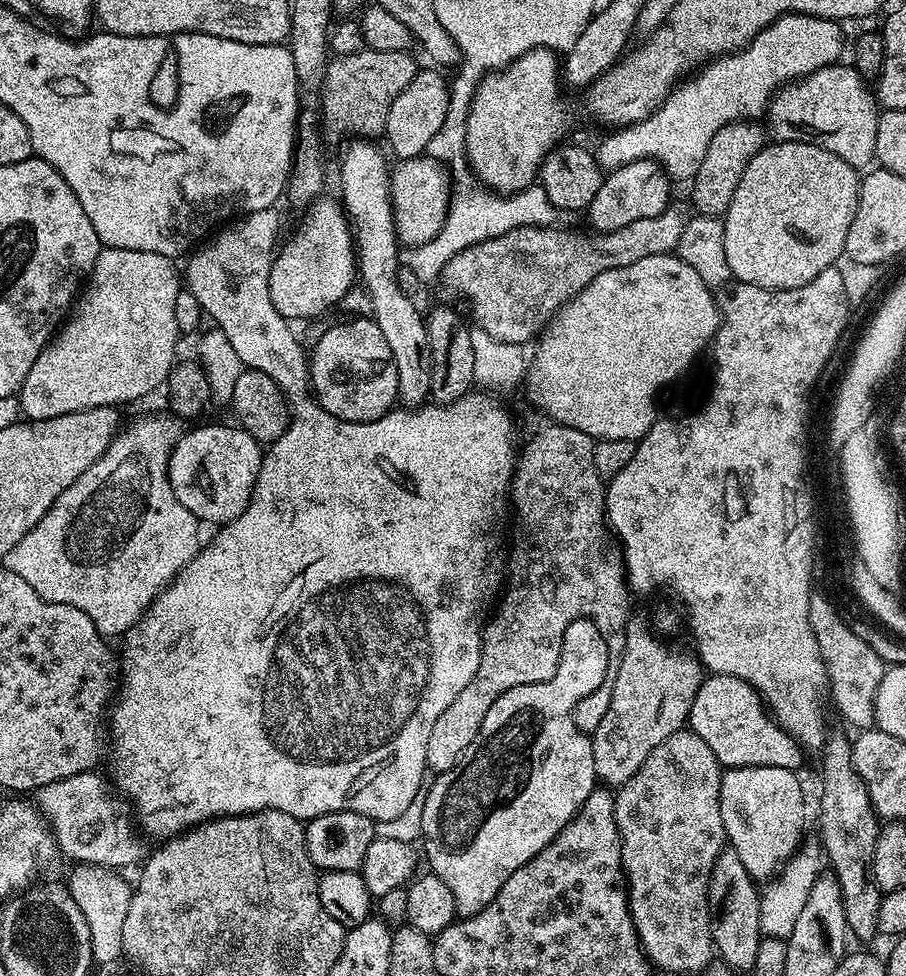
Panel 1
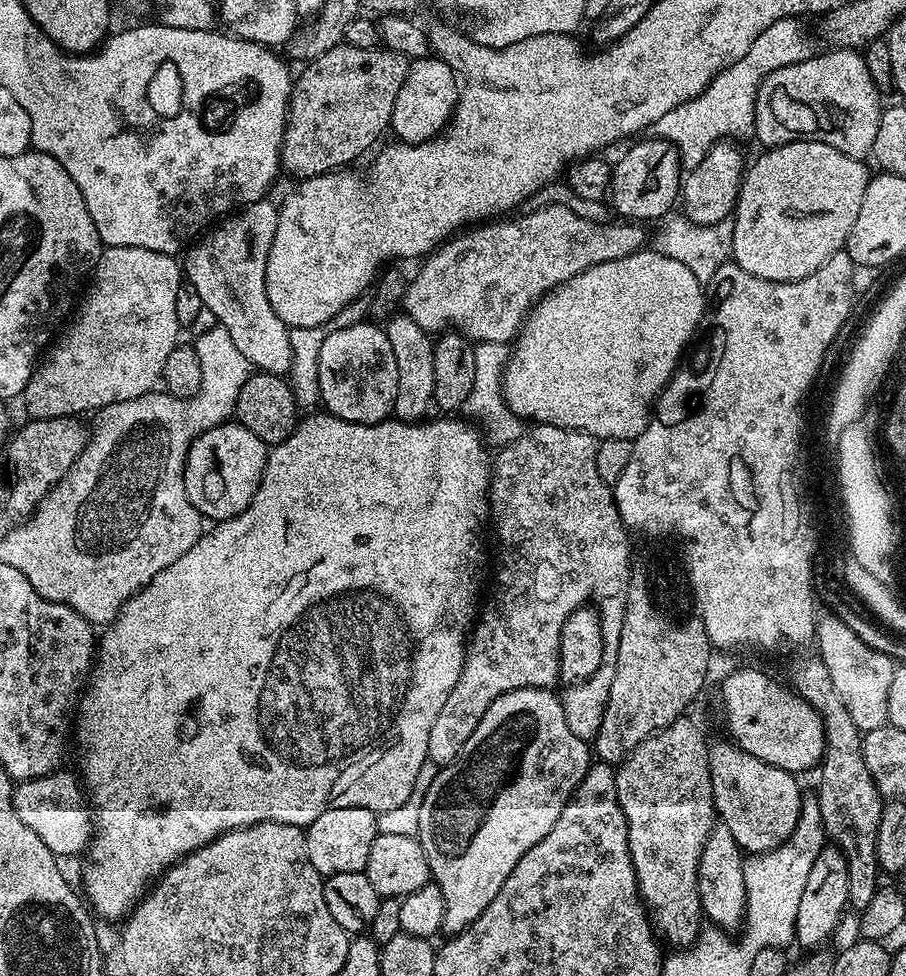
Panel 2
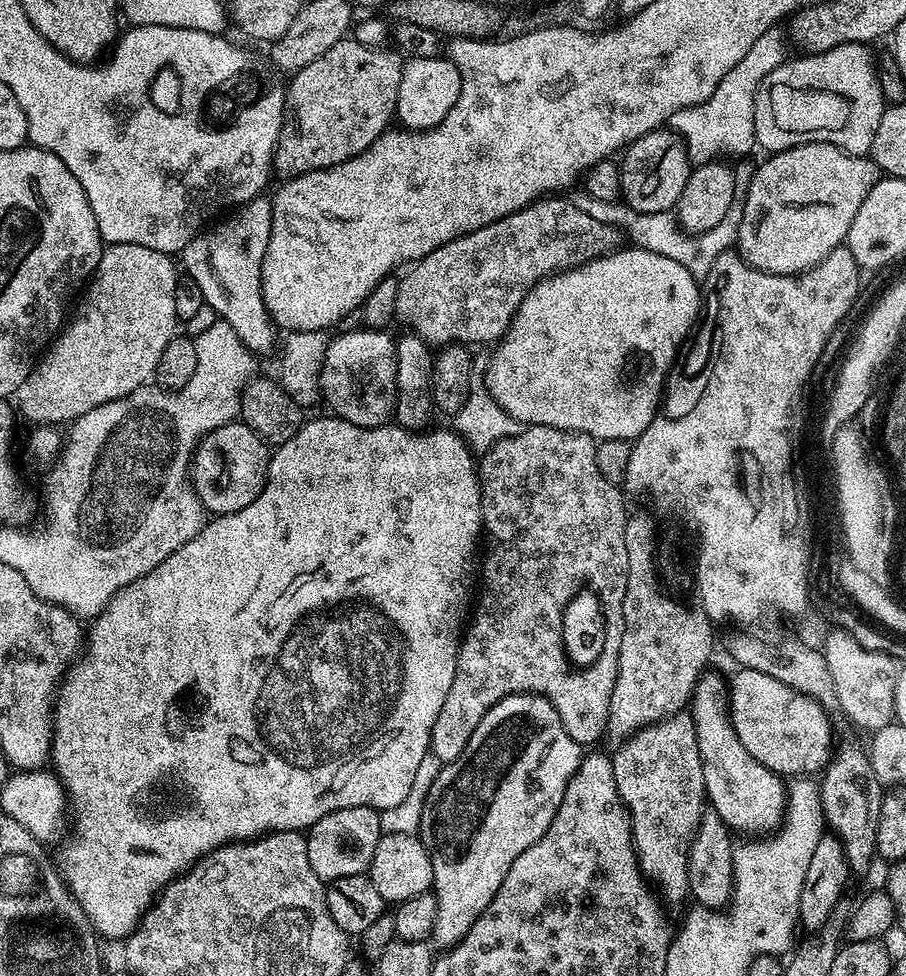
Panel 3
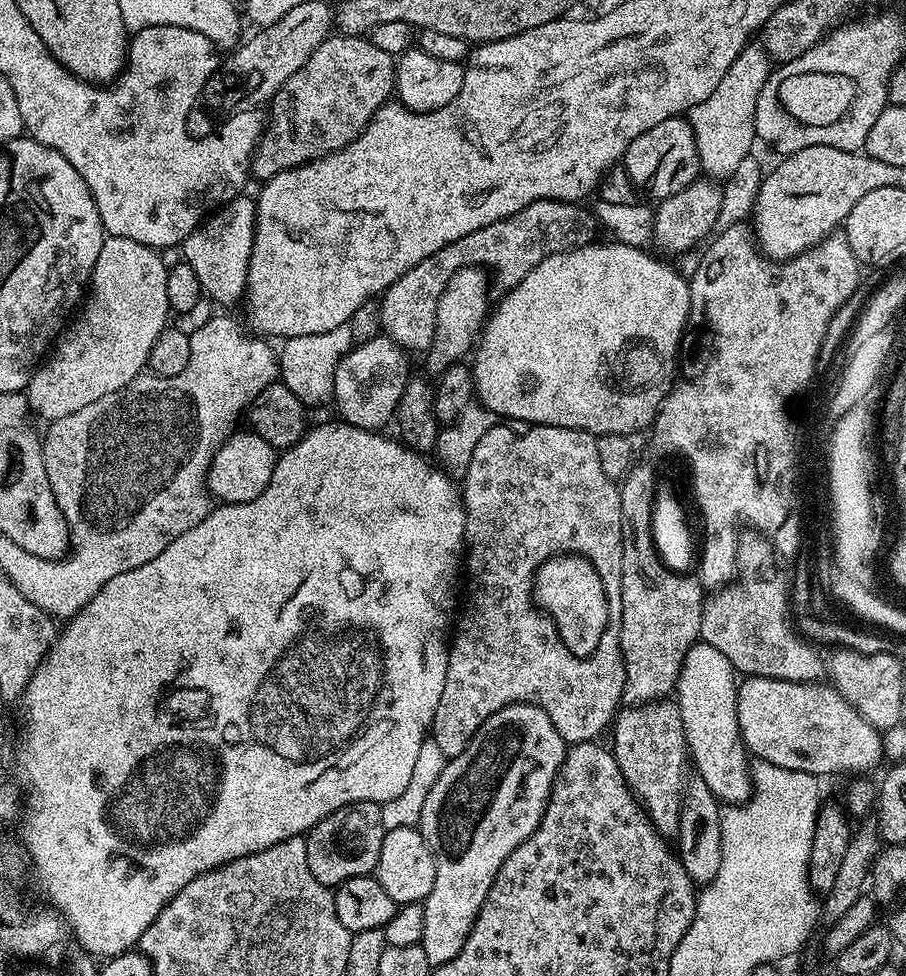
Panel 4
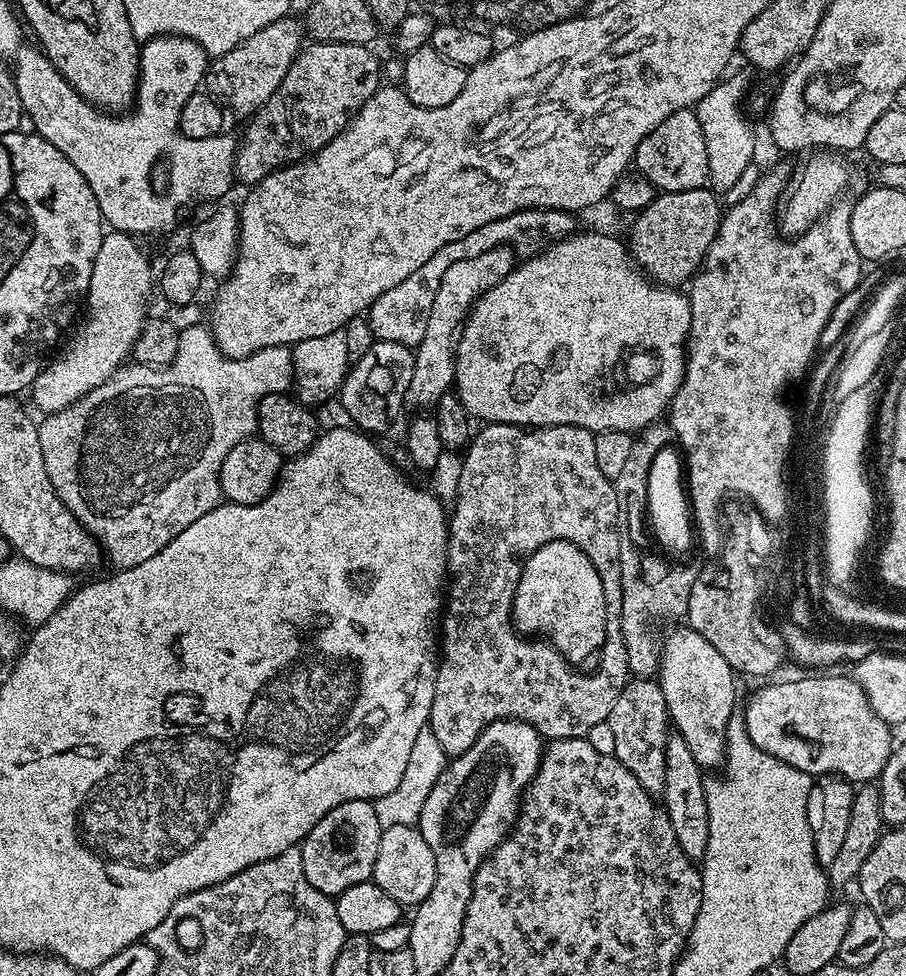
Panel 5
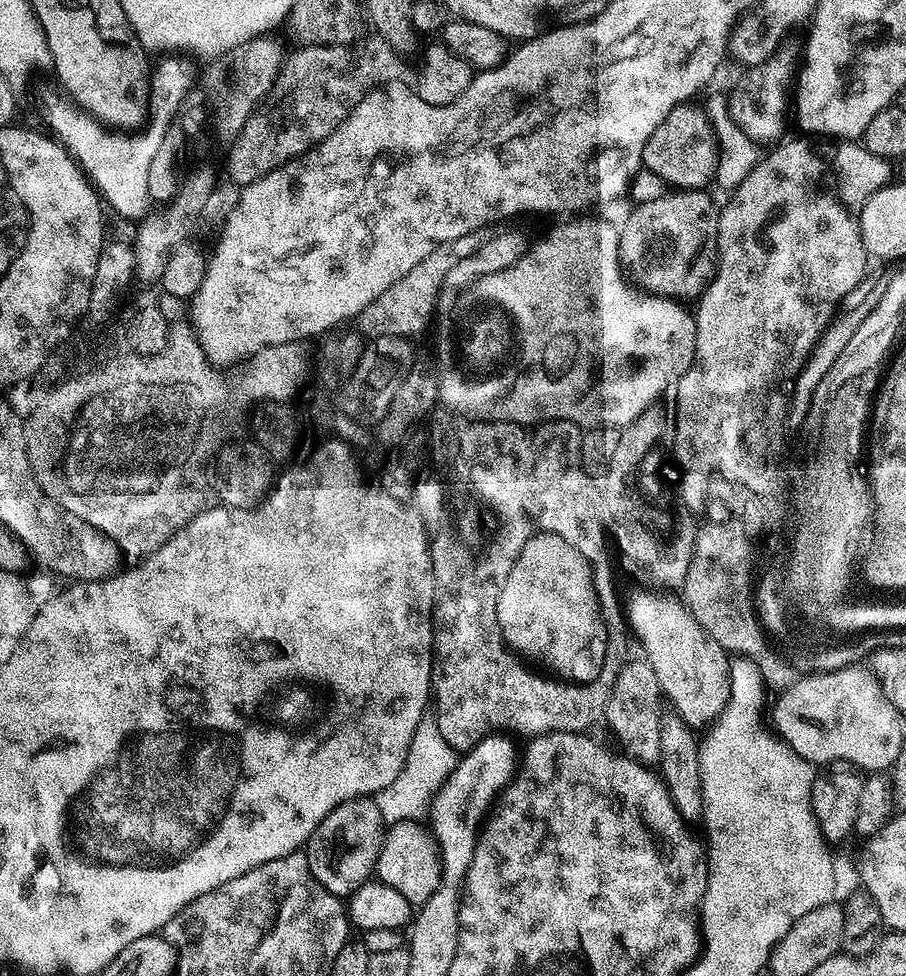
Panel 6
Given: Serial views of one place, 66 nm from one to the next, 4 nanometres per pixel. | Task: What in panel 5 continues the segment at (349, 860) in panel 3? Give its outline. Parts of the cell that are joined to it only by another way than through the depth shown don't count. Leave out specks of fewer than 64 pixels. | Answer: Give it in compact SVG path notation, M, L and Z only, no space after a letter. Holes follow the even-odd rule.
M355 800L334 806L334 810L330 810L330 814L326 814L326 818L322 818L322 822L318 822L318 826L314 826L299 845L302 866L306 870L306 878L310 878L310 886L335 898L350 890L350 886L372 880L383 833L373 801Z

